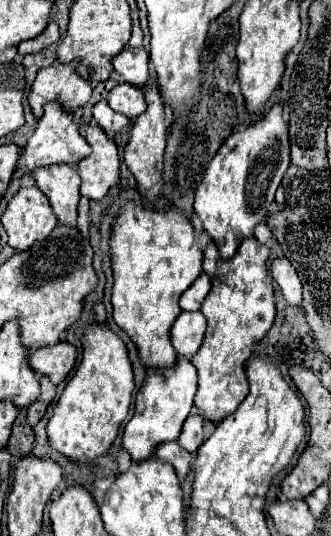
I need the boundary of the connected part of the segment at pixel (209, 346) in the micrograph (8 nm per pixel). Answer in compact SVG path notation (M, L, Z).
M255 236L245 238L235 256L225 260L219 256L213 242L205 248L203 270L211 276L211 292L201 304L201 312L207 318L207 332L199 352L193 356L193 366L197 368L197 394L195 406L205 420L223 420L237 410L249 392L249 382L245 374L247 360L253 354L257 342L269 332L275 320L275 296L273 280L267 272L269 248L261 244Z

